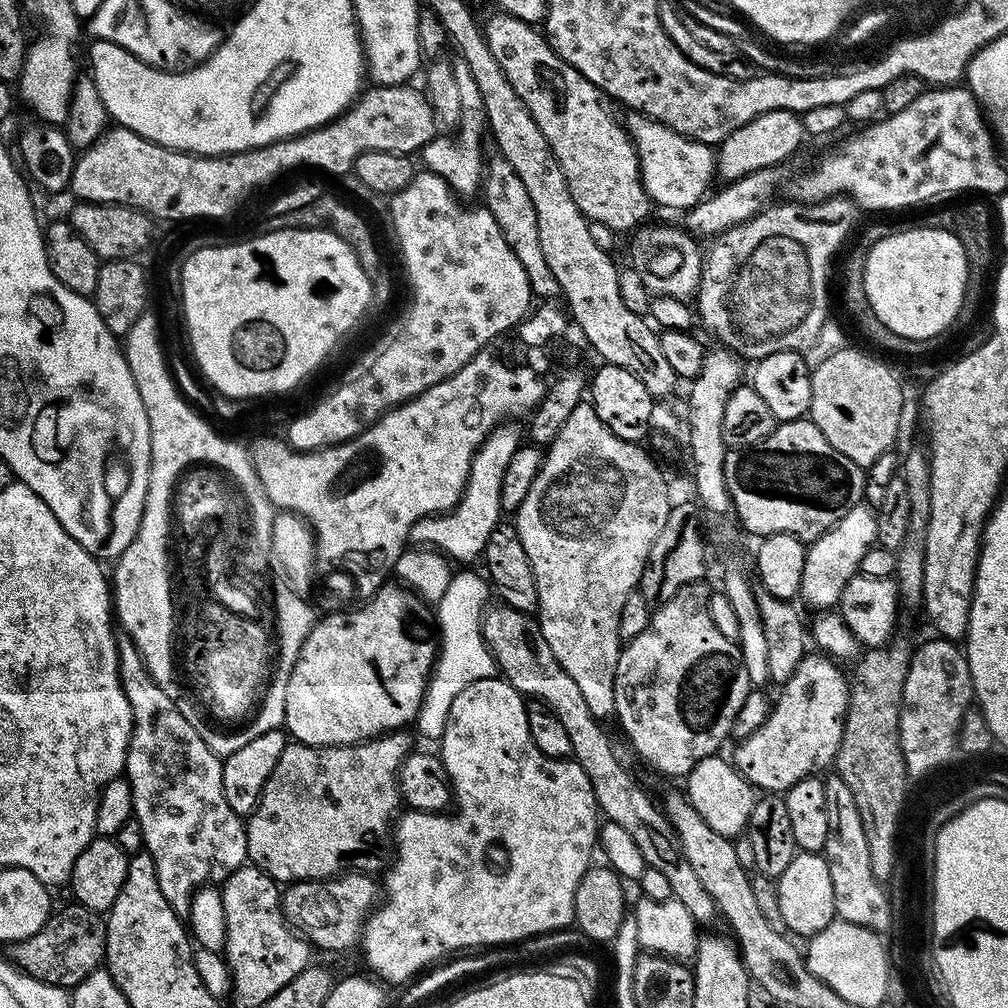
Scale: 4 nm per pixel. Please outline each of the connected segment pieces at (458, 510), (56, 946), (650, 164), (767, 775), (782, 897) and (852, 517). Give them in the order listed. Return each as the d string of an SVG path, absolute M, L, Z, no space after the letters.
M505 422L484 439L477 448L468 484L464 487L464 495L448 512L435 516L424 516L410 530L408 540L413 545L435 550L448 557L449 561L461 560L461 565L468 566L471 560L479 561L484 554L484 547L490 538L490 530L501 523L500 499L502 498L502 478L506 474L506 466L510 466L510 458L514 458L517 448L522 444L522 432L515 428L515 423Z
M69 902L61 912L60 909L53 911L42 930L38 930L38 934L11 941L7 945L6 956L14 967L30 978L71 990L77 988L91 972L97 971L105 963L107 929L108 925L101 913Z
M629 111L627 115L628 134L640 156L640 177L653 205L687 210L705 199L713 187L712 179L715 181L718 176L717 149L713 145L686 138L640 112Z
M824 654L812 655L805 655L798 670L794 670L794 674L779 689L780 697L771 705L764 725L754 730L754 734L750 734L745 740L739 741L732 756L730 755L731 763L736 765L736 769L748 779L749 784L768 794L783 793L794 786L794 782L819 773L819 768L824 768L827 764L829 767L835 761L842 742L844 719L848 713L849 677L835 659Z
M797 851L794 862L786 866L786 874L782 874L776 880L776 889L780 911L779 923L793 937L817 936L822 930L826 930L826 926L830 926L833 920L837 919L834 906L834 885L830 882L830 866L819 852Z
M867 503L855 504L828 532L823 532L817 540L807 545L802 566L802 586L799 599L805 600L815 610L832 610L842 598L842 590L846 590L846 582L854 578L860 571L862 557L866 550L876 544L878 521Z

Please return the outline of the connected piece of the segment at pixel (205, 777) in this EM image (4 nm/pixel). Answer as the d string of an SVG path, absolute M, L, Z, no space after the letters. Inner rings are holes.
M121 639L118 647L120 649L120 681L132 711L132 737L128 743L128 753L124 759L124 772L132 787L132 814L135 820L140 823L144 848L154 858L154 870L158 874L158 886L162 890L162 898L166 898L166 902L170 902L170 910L174 910L180 917L184 918L188 915L190 902L197 888L223 885L228 876L234 874L234 870L244 867L248 860L248 847L246 846L246 834L244 833L246 824L238 813L230 810L230 806L226 802L226 794L222 790L222 770L224 766L221 757L216 756L215 752L210 750L210 746L204 741L201 729L188 722L179 712L175 700L171 700L166 694L166 690L162 690L162 686L158 686L154 682L154 678L150 678L150 674L144 665L144 659L141 658L140 652L131 640Z

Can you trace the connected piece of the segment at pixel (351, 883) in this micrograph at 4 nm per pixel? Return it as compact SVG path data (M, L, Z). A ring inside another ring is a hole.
M346 872L331 880L299 880L282 892L284 919L289 928L299 932L313 949L344 952L357 947L364 923L372 915L382 896L382 888L367 872Z

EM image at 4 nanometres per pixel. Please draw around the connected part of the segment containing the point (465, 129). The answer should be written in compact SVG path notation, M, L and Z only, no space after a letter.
M469 83L466 88L466 103L462 109L462 115L458 125L456 140L444 134L437 135L422 149L424 156L423 167L427 171L441 176L449 188L456 193L457 197L472 196L481 191L486 171L486 151L484 152L484 138L486 142L486 121L484 119L484 106L482 94L478 92L478 86Z

